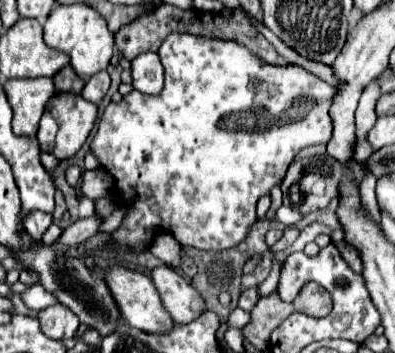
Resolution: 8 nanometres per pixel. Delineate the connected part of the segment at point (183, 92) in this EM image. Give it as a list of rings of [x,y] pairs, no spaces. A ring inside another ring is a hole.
[[[173,32],[163,40],[157,54],[159,54],[161,64],[165,68],[165,86],[159,94],[159,98],[163,100],[165,106],[155,106],[155,96],[145,96],[137,90],[133,90],[131,94],[123,96],[123,100],[119,104],[111,102],[105,108],[103,118],[99,122],[99,130],[97,130],[97,134],[91,142],[91,152],[99,160],[101,168],[105,168],[113,176],[115,192],[121,196],[123,206],[127,208],[121,226],[111,234],[111,240],[107,242],[109,250],[141,254],[141,252],[149,250],[149,246],[155,238],[155,232],[169,232],[169,234],[175,236],[175,240],[179,244],[191,246],[191,248],[197,248],[197,250],[233,248],[235,244],[241,244],[241,240],[245,240],[245,236],[249,234],[249,228],[255,224],[257,200],[261,196],[267,196],[273,186],[281,184],[281,180],[283,180],[283,176],[289,168],[289,162],[297,156],[297,152],[303,150],[305,146],[311,146],[311,144],[327,144],[329,142],[331,132],[333,132],[333,124],[331,124],[331,118],[329,118],[329,106],[331,106],[335,88],[329,86],[327,82],[323,82],[321,78],[317,78],[315,74],[303,70],[301,66],[267,64],[265,60],[261,60],[259,56],[253,56],[253,52],[249,52],[245,46],[237,44],[235,40],[217,40],[217,38]]]

